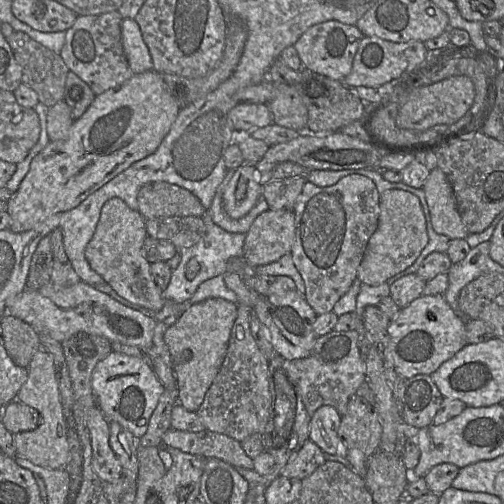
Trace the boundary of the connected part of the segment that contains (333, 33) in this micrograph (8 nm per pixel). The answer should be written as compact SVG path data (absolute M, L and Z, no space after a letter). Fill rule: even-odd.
M329 20L311 26L294 47L306 69L342 81L352 69L354 56L363 36L356 25Z

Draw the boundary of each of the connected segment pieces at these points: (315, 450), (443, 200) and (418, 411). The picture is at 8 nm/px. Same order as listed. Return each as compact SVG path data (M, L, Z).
M307 440L301 449L290 457L281 470L281 475L303 480L323 465L326 460L325 453L321 448L311 440Z
M438 167L429 172L422 190L434 231L450 240L466 239L469 232L457 210L452 186Z
M430 375L404 379L402 419L410 426L423 428L433 419L444 399Z

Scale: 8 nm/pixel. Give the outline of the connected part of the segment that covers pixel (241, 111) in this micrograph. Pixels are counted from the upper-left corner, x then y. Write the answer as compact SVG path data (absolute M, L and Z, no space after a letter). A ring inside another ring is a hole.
M238 103L229 113L235 130L253 132L274 123L267 104Z

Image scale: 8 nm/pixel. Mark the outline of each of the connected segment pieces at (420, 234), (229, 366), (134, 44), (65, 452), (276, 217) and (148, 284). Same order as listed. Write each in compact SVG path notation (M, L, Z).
M386 190L380 195L377 229L368 241L357 270L357 278L369 286L386 283L417 260L428 239L426 219L419 198L405 190Z
M237 305L237 318L231 330L224 360L203 403L196 411L208 431L227 435L239 442L252 434L264 434L271 406L269 360L262 353L251 333L250 313L250 307Z
M123 19L121 34L124 53L134 74L153 70L152 58L138 23L134 19Z
M40 348L31 359L27 380L20 388L16 399L36 409L41 416L41 423L34 430L14 434L13 440L17 455L35 465L50 469L64 468L69 462L68 422L64 416L58 387L53 357Z
M268 209L256 217L246 234L244 260L252 267L273 263L291 253L294 240L294 212Z
M109 199L101 209L95 233L86 246L85 257L91 268L120 296L157 313L164 307L166 299L163 290L152 277L150 262L142 252L144 241L148 237L145 222L141 213L128 207L122 199Z

